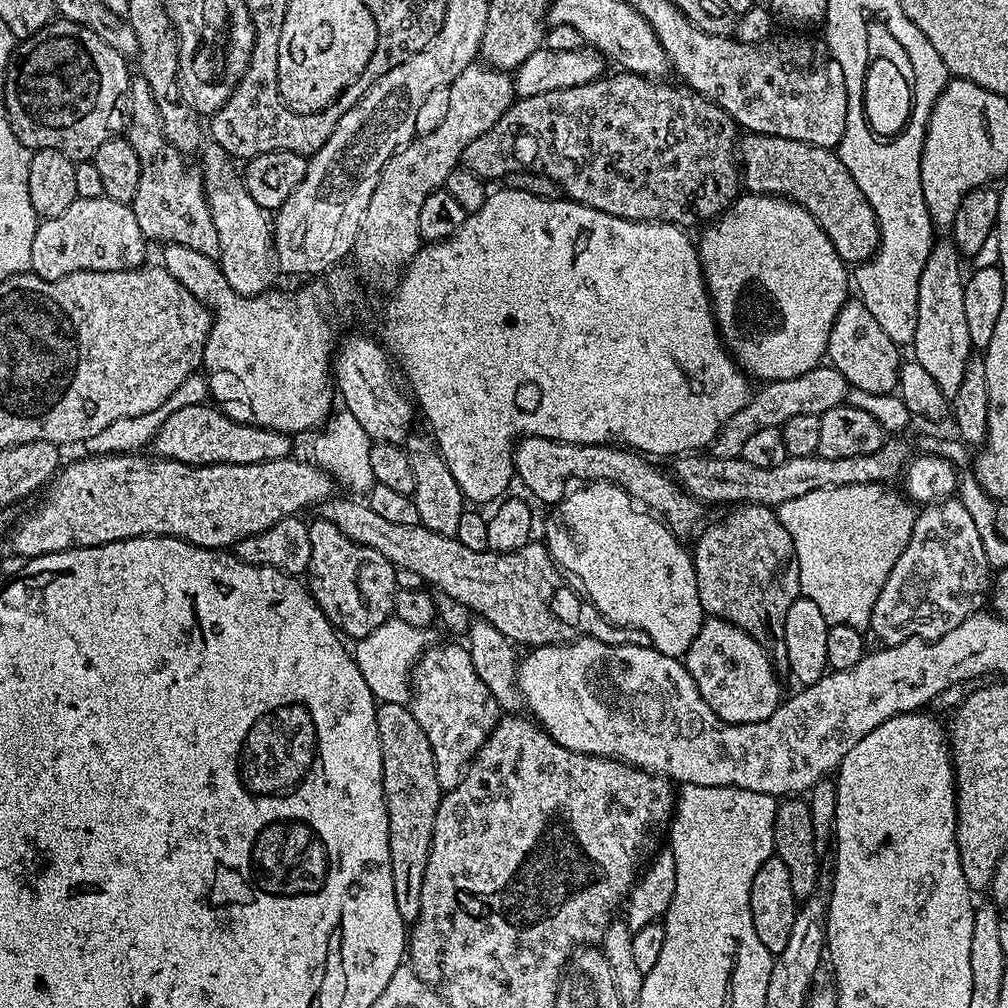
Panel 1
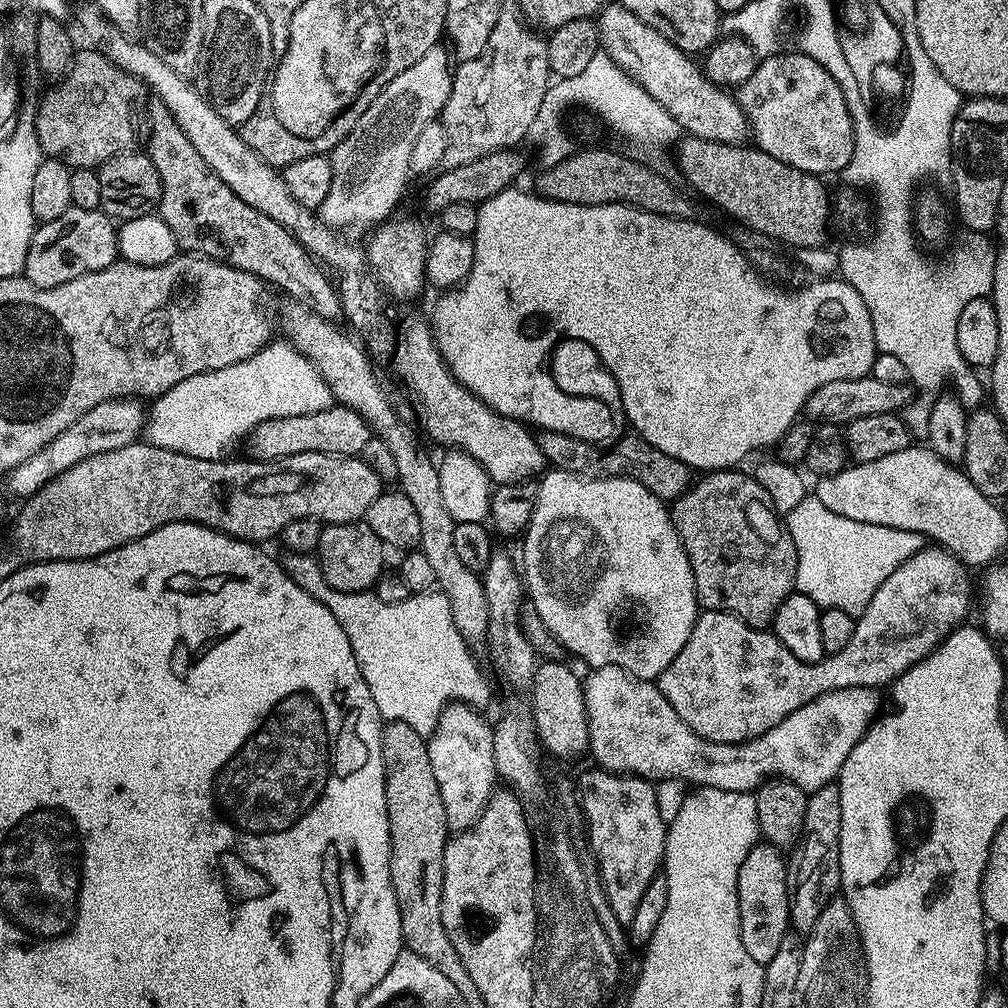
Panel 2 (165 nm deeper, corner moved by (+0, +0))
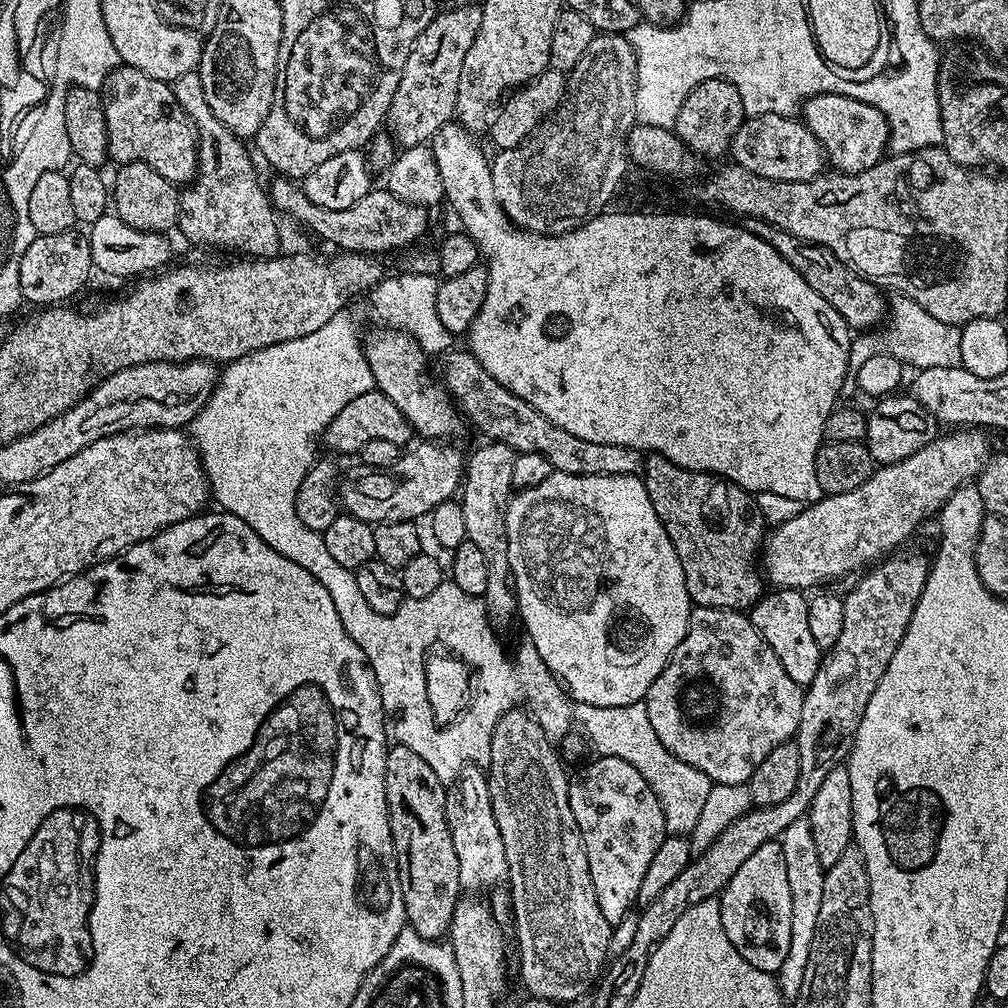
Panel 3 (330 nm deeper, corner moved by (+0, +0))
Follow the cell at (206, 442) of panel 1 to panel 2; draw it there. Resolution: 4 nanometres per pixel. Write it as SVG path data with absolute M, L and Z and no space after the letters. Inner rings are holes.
M333 403L326 410L314 414L294 414L290 418L270 418L262 422L246 437L247 455L254 460L281 460L294 454L334 454L359 457L366 442L374 439L372 428L354 410L344 404Z

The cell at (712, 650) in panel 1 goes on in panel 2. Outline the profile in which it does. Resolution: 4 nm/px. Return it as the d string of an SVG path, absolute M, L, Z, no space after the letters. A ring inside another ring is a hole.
M939 546L921 547L920 551L914 553L909 560L902 562L902 566L898 566L898 570L894 570L894 574L890 574L890 578L886 578L886 582L882 582L882 586L878 586L878 590L874 590L874 598L870 598L864 613L856 617L854 638L850 638L850 643L843 650L825 655L824 659L816 664L807 664L798 658L794 658L794 654L790 654L790 650L786 650L786 646L782 646L782 642L771 631L763 628L751 628L746 622L742 622L742 618L723 610L719 612L701 611L696 617L686 646L682 646L682 650L678 650L678 658L674 658L674 662L670 662L670 666L666 666L666 670L658 678L660 689L666 698L666 702L670 702L670 706L674 706L674 710L678 710L678 718L682 718L682 722L686 722L686 726L690 726L690 730L698 733L703 740L718 744L745 744L747 740L753 740L762 734L766 734L768 730L778 726L784 718L794 714L794 710L806 706L806 702L810 702L830 690L835 688L875 688L880 690L883 689L883 684L888 686L895 682L903 672L910 670L910 666L922 662L922 658L929 656L950 633L955 632L967 621L964 619L968 616L968 607L971 604L973 607L974 604L974 588L968 585L968 572L969 569L963 562L957 556L953 556L947 548Z

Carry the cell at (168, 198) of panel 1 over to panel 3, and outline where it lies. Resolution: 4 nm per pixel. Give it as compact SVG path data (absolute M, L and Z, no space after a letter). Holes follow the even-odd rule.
M199 71L187 72L178 79L171 81L172 93L182 106L192 127L196 130L198 145L198 167L196 179L180 192L180 218L178 232L181 232L192 244L205 244L208 248L233 248L248 258L275 258L281 255L280 228L276 225L278 219L274 211L269 193L256 181L256 168L248 157L248 148L241 137L236 136L210 110L210 102L206 102L206 93L202 90L202 78Z

